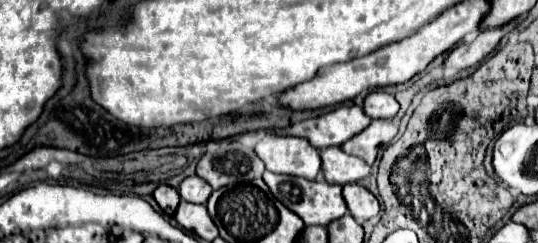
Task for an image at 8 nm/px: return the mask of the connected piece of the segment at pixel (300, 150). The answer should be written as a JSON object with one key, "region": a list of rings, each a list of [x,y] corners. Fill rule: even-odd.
{"region":[[[268,134],[256,144],[256,152],[270,172],[316,180],[322,170],[318,150],[306,138]]]}

